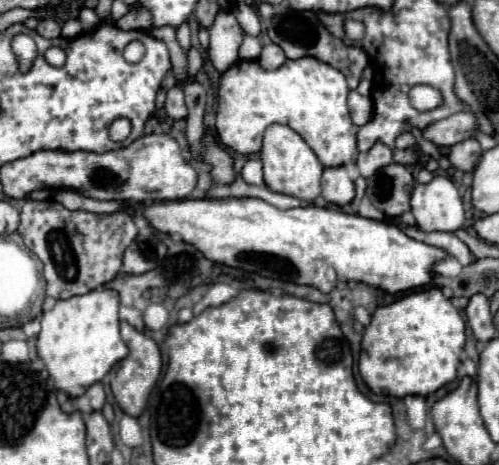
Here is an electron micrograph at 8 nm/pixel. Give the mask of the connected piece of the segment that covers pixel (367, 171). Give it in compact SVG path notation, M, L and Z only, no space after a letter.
M375 144L367 152L359 152L356 157L356 166L364 178L369 178L385 166L391 164L391 150L385 144Z

